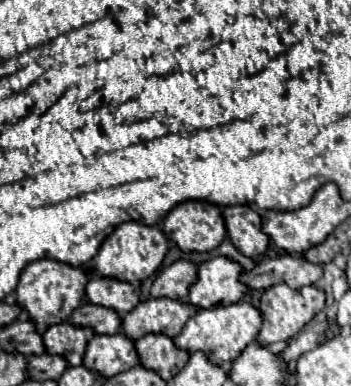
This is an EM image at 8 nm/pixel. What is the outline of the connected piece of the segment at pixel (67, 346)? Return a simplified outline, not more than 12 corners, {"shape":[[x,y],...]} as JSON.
{"shape":[[53,325],[43,335],[45,353],[71,367],[81,365],[95,333]]}

